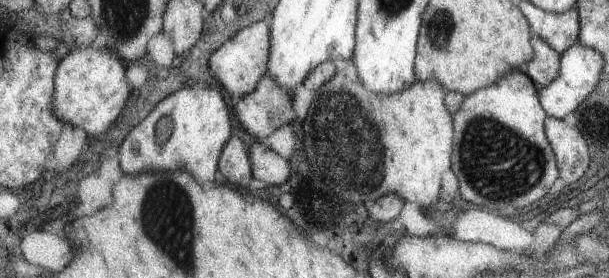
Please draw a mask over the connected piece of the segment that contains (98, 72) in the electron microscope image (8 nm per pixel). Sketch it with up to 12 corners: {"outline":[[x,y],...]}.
{"outline":[[90,47],[54,73],[54,113],[86,137],[129,95],[123,63]]}

